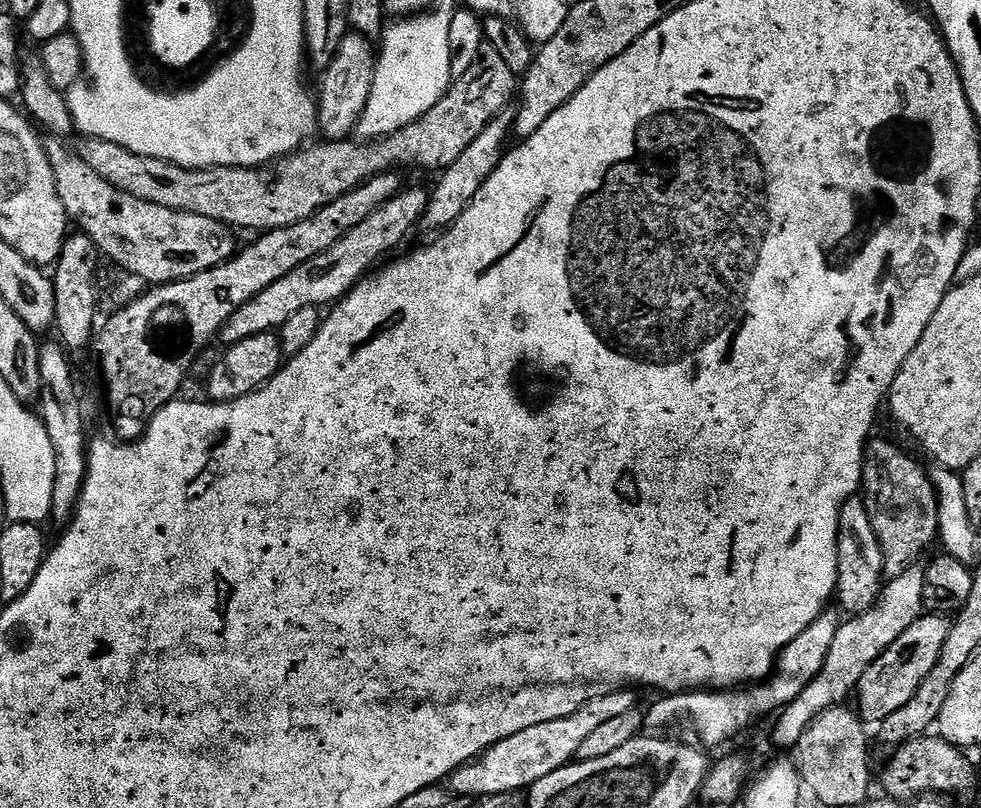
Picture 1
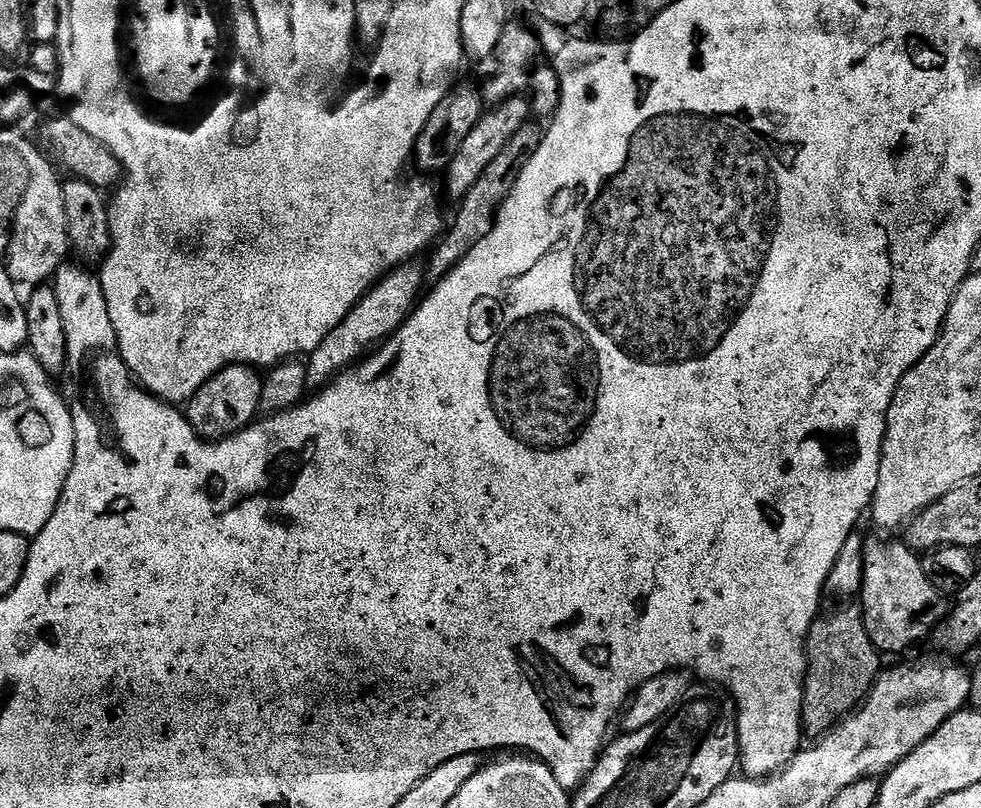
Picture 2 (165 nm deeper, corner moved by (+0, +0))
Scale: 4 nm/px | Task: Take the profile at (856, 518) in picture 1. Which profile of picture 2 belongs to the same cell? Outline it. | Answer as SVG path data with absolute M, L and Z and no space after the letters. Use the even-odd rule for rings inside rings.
M871 540L864 545L864 573L858 593L858 607L864 613L864 629L881 654L904 652L935 633L945 619L945 597L926 578L920 556L907 543Z

